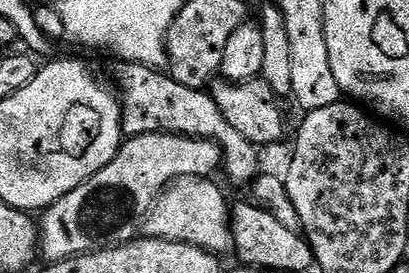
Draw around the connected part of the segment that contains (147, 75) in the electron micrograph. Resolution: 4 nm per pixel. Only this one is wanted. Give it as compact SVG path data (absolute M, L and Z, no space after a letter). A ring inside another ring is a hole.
M120 61L118 65L115 82L119 85L117 97L121 107L121 125L127 138L136 138L138 134L183 134L186 138L204 138L209 142L215 142L223 150L222 169L225 174L227 170L227 178L233 185L250 187L254 183L261 170L260 151L252 146L249 140L245 140L241 132L236 132L230 126L229 120L225 120L225 116L221 116L221 108L217 108L207 90L185 88L185 84L177 84L177 80L173 80L170 73L154 70L145 64Z

